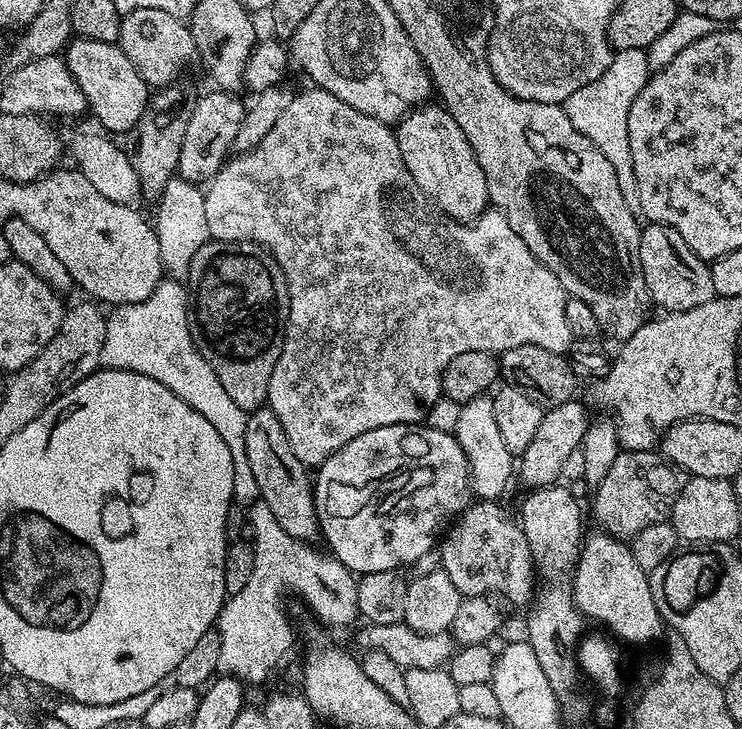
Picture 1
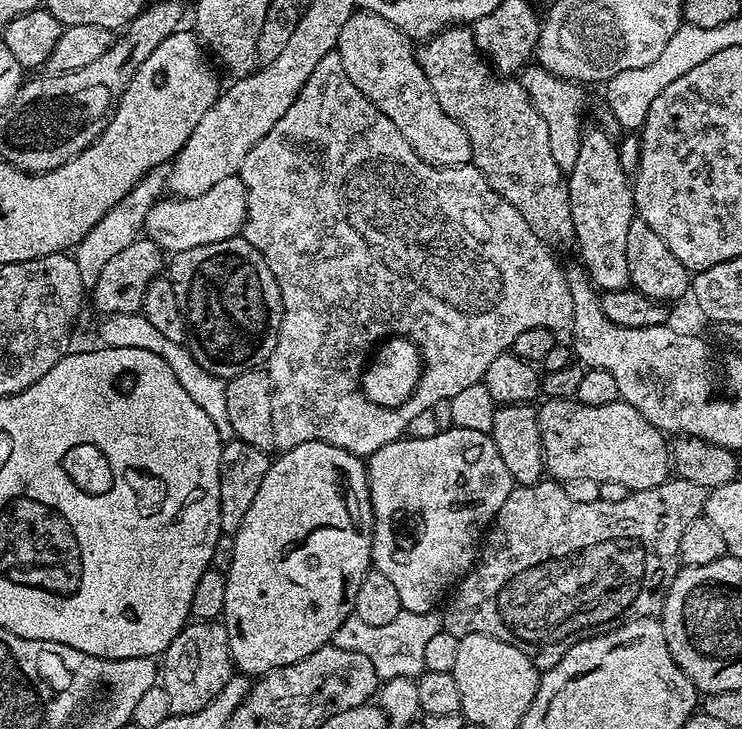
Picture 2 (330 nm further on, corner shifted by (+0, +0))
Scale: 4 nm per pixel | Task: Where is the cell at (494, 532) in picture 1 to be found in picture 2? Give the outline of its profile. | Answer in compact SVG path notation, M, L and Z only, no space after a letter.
M542 478L537 484L521 484L513 487L512 492L502 502L502 506L496 511L496 516L482 541L476 562L472 565L459 584L451 589L442 611L443 631L455 636L469 636L470 634L486 634L490 638L505 640L508 644L515 644L522 654L532 659L532 664L538 670L552 668L556 661L570 650L578 642L582 642L589 634L603 634L620 627L627 620L637 620L640 616L659 617L664 611L664 596L672 585L676 573L680 571L680 543L682 533L690 522L701 519L704 514L704 503L708 497L709 489L698 486L698 482L690 482L679 478L670 478L666 483L654 486L650 490L641 492L629 492L622 502L606 502L595 500L594 502L573 502L566 494L563 483L551 478Z

